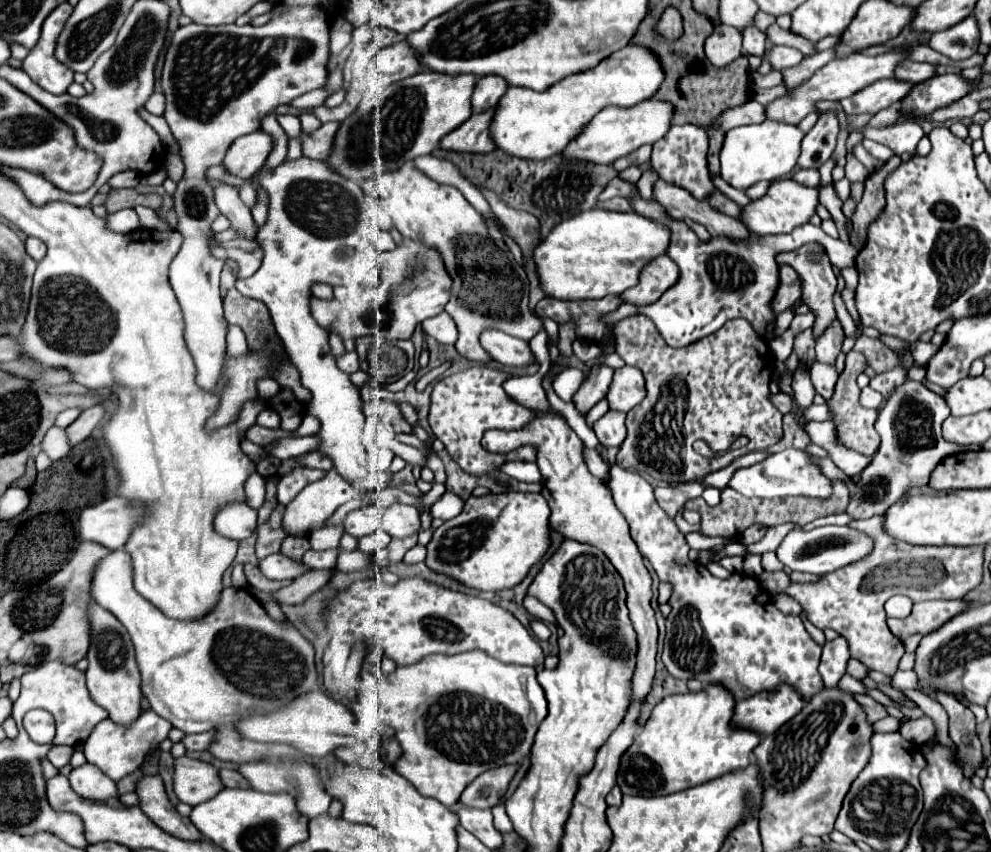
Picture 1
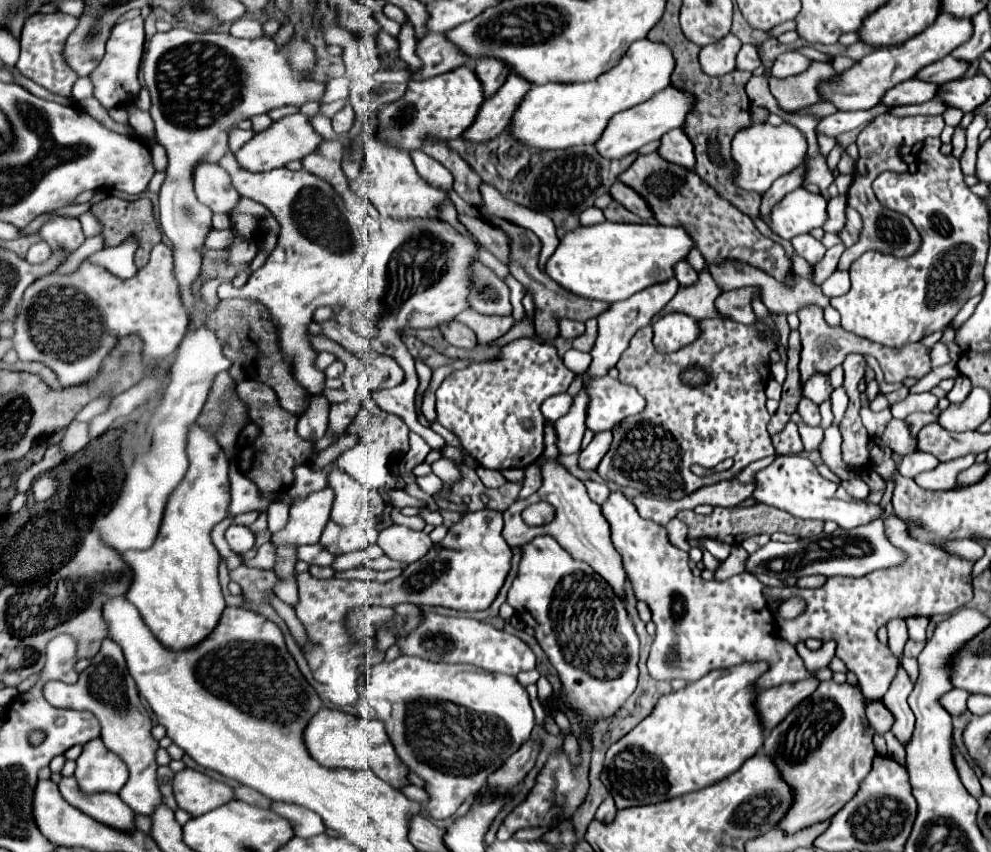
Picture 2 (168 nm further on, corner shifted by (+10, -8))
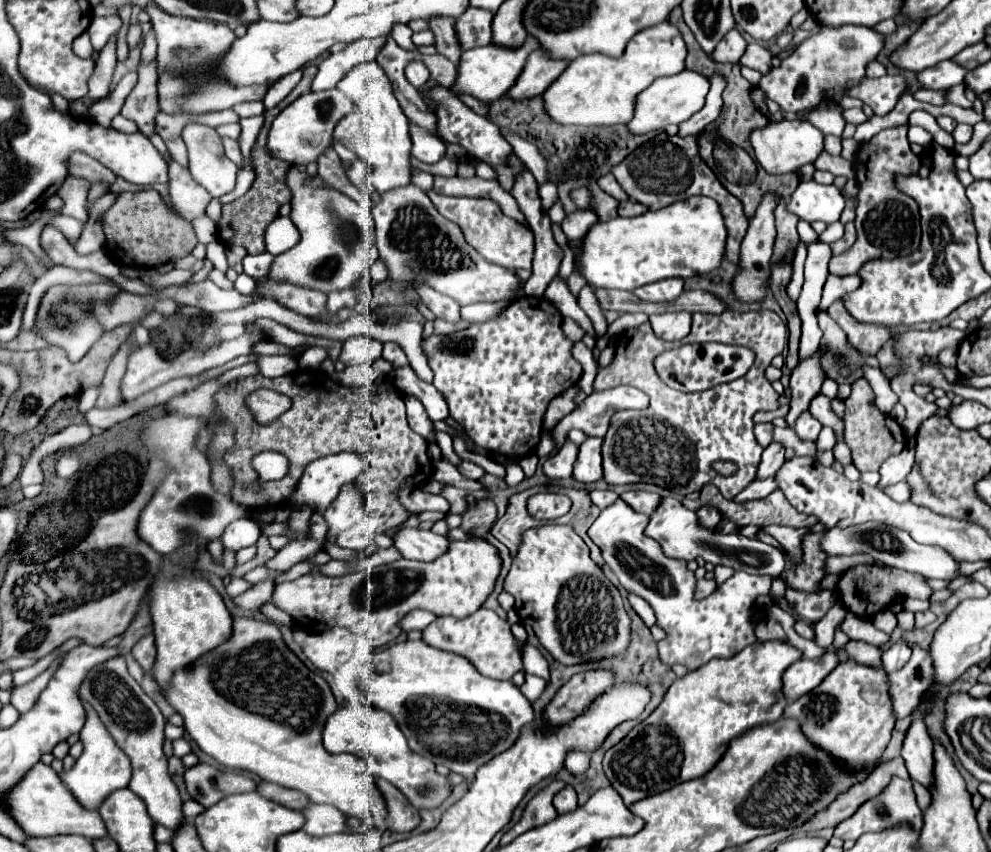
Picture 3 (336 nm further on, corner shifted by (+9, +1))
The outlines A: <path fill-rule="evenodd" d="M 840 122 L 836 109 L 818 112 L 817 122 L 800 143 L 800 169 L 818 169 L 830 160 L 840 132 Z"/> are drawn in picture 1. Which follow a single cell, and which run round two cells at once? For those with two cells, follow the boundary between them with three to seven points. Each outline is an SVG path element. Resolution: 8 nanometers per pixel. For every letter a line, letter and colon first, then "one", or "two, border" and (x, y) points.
A: one

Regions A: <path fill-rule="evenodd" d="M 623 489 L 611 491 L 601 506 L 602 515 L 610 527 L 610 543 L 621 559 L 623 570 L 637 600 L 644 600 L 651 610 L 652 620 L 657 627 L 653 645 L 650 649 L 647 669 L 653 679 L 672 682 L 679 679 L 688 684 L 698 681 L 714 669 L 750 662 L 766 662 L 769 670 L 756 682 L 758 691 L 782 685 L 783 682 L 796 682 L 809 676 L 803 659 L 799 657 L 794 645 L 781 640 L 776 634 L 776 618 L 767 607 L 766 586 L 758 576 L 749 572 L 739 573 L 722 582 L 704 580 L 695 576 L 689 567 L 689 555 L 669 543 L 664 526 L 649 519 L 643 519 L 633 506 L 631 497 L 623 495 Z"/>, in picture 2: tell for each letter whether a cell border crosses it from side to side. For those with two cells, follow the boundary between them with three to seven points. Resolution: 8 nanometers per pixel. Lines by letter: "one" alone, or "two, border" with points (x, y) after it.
A: one

